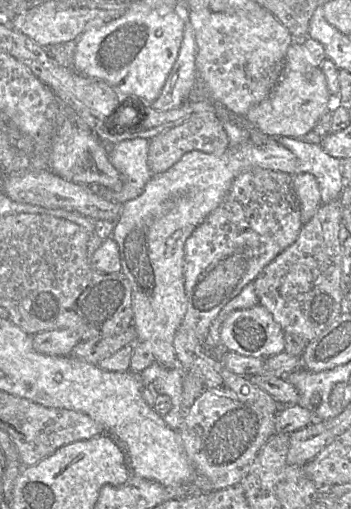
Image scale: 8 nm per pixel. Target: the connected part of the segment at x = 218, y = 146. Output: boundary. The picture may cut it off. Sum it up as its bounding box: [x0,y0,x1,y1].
[148,111,229,175]

